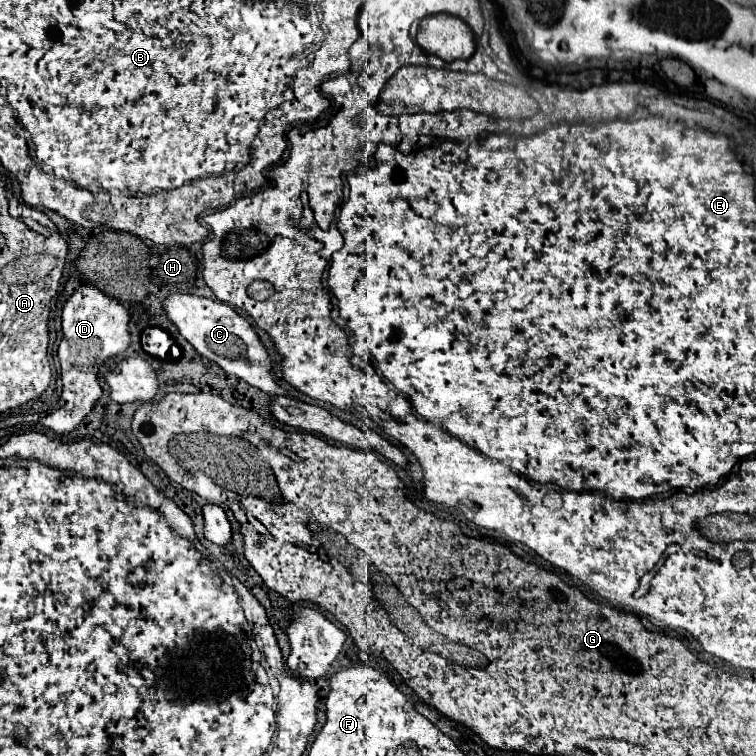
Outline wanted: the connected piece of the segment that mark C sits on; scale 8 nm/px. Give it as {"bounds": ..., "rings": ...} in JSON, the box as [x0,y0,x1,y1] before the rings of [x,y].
{"bounds":[162,291,288,395],"rings":[[[176,291],[176,293],[166,295],[166,299],[162,301],[162,307],[164,307],[168,319],[176,325],[178,333],[202,357],[218,363],[226,373],[236,375],[238,379],[244,379],[246,383],[250,383],[256,389],[262,389],[268,395],[288,395],[274,381],[270,359],[268,359],[266,349],[264,349],[262,341],[258,339],[256,331],[230,305],[216,301],[216,299],[206,299],[206,297],[198,297],[192,293]]]}

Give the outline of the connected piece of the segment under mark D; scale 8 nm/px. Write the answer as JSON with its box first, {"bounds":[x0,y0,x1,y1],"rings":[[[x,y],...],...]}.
{"bounds":[39,285,130,433],"rings":[[[86,285],[76,289],[64,303],[62,333],[64,337],[58,345],[62,407],[54,411],[50,417],[46,417],[47,413],[39,419],[42,425],[54,429],[56,433],[72,431],[90,413],[90,409],[102,395],[102,389],[98,383],[98,367],[106,363],[108,359],[126,351],[126,347],[130,345],[128,311],[124,311],[124,307],[116,299],[104,295],[100,289]]]}

